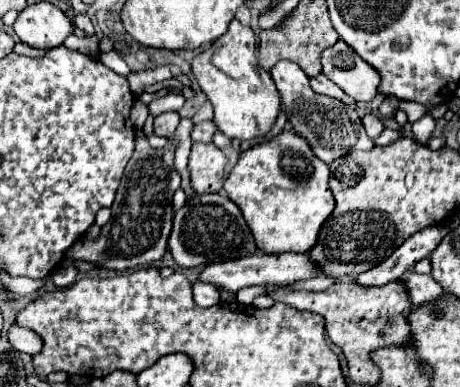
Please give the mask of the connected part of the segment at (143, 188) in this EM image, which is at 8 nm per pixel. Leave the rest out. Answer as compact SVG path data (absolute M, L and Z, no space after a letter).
M139 99L133 103L131 119L137 129L137 143L133 151L131 163L127 163L121 185L117 189L117 197L113 201L113 215L109 223L101 229L101 237L97 241L81 239L71 247L67 257L71 259L83 259L91 261L97 267L105 269L137 269L147 267L159 261L167 251L167 239L173 227L173 193L181 185L181 177L177 175L173 167L173 153L175 153L175 139L169 139L169 143L163 149L153 149L143 133L145 123L145 103Z

